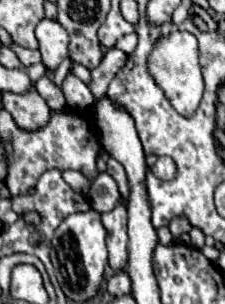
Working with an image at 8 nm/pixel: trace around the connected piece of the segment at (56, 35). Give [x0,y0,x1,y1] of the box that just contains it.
[35,18,69,70]

